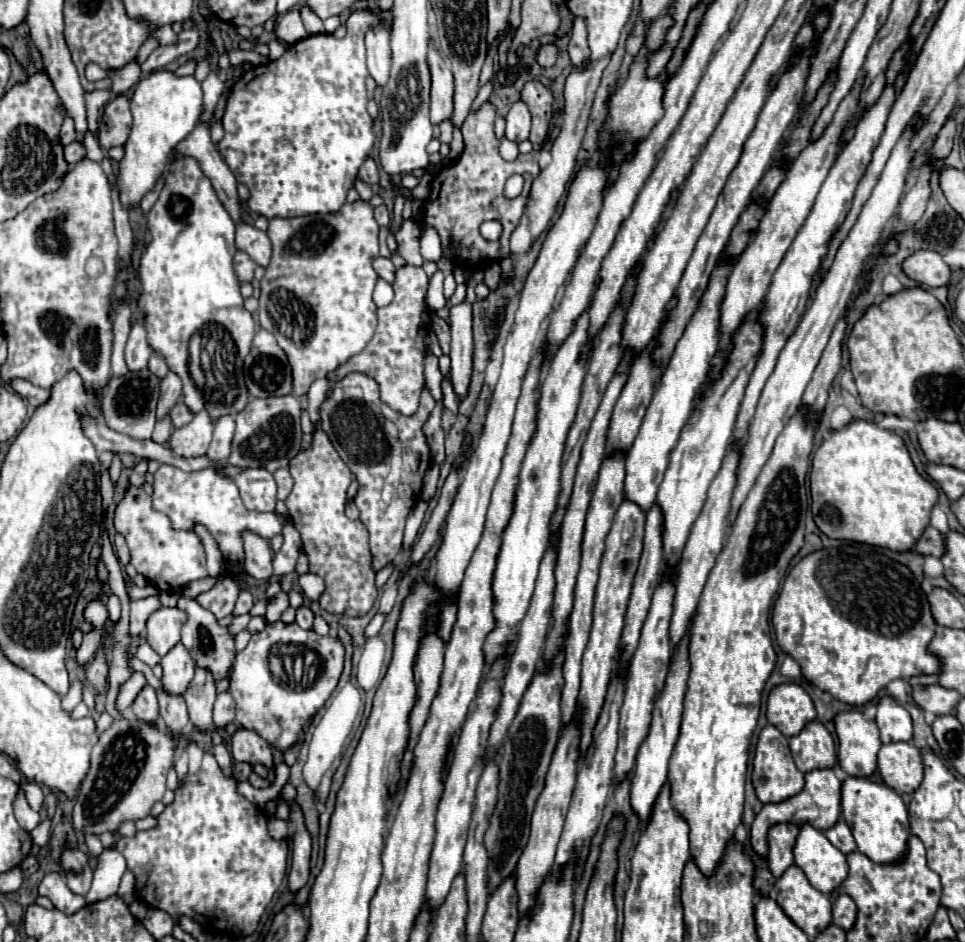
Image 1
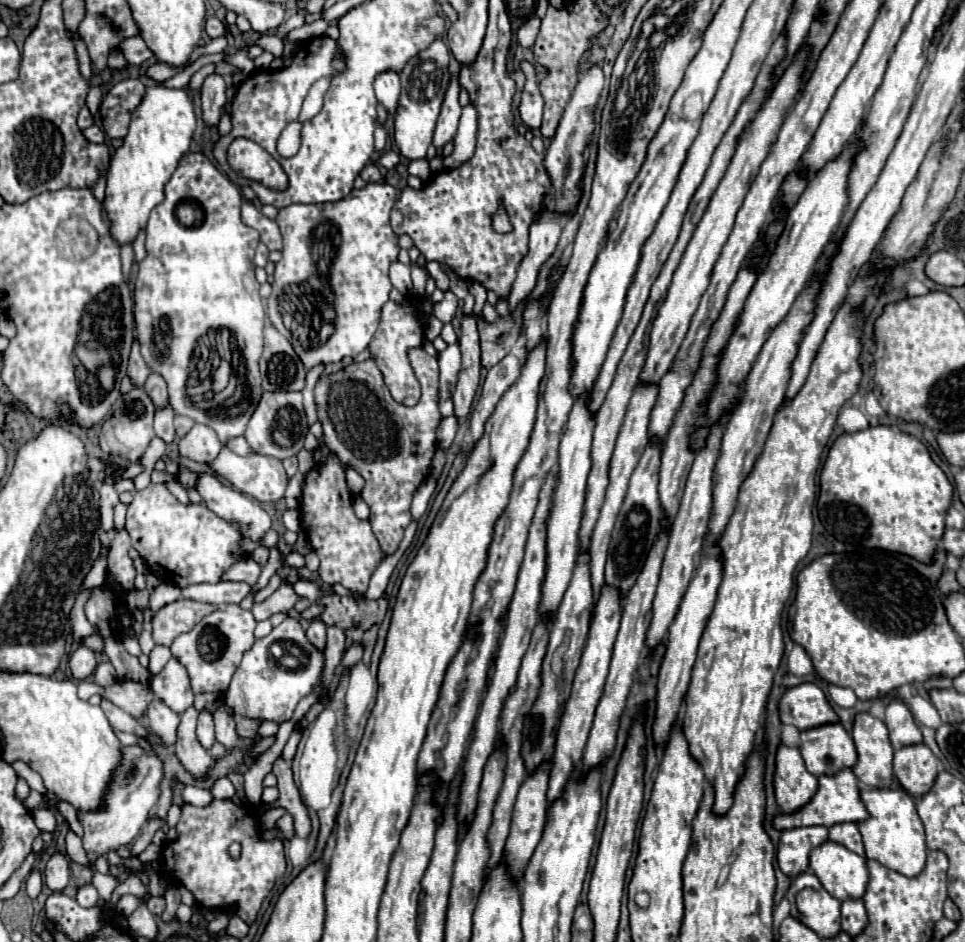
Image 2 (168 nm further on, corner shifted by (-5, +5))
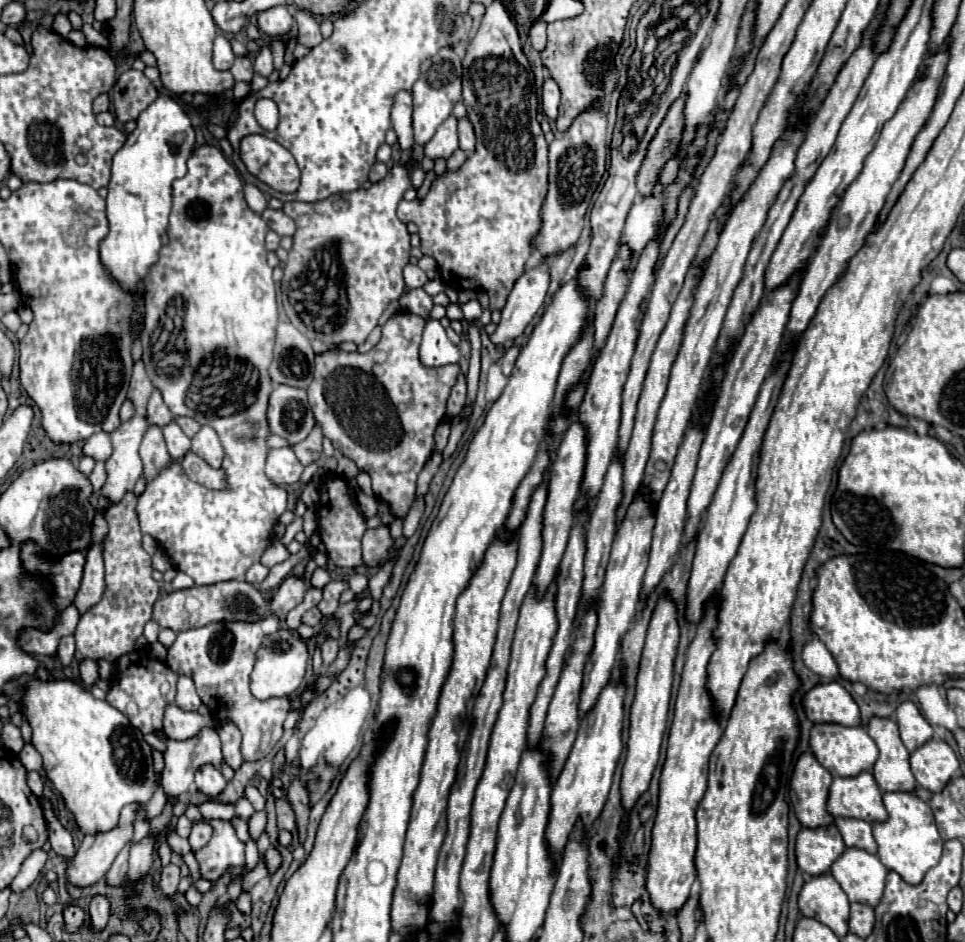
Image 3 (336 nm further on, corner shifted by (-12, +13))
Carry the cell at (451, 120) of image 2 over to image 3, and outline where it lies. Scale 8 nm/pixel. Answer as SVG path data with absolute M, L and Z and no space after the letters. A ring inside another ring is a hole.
M449 115L447 121L443 121L433 135L433 139L425 145L425 155L431 159L443 157L449 159L451 153L459 147L459 137L457 137L457 117Z

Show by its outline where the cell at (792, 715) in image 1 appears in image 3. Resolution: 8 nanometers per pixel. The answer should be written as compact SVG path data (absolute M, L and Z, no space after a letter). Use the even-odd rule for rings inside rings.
M837 681L815 685L801 703L807 719L813 723L859 725L859 707Z

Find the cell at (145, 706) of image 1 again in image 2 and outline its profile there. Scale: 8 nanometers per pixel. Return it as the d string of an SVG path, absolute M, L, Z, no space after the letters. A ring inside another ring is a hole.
M152 701L150 709L146 713L146 725L154 735L160 737L164 745L176 743L176 729L180 725L180 715L174 713L170 707L166 707L162 701Z

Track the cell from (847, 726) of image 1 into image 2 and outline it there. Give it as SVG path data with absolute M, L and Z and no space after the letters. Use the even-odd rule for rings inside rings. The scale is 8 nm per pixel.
M858 713L854 719L852 739L858 751L858 763L852 767L854 775L872 789L890 787L894 779L894 749L886 725L870 713Z

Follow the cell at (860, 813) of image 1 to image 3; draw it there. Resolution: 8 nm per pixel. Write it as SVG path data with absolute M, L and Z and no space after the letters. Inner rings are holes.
M909 791L883 793L883 803L889 817L883 823L873 823L873 837L879 847L877 855L887 869L897 871L907 883L921 883L925 873L937 865L943 851L943 839L937 831L931 807Z

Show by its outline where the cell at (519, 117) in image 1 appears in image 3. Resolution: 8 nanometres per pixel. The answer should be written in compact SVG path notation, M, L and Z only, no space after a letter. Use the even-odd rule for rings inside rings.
M545 79L545 83L543 83L541 107L543 107L543 113L551 121L557 117L557 109L559 109L559 87L557 87L557 83L553 79Z

